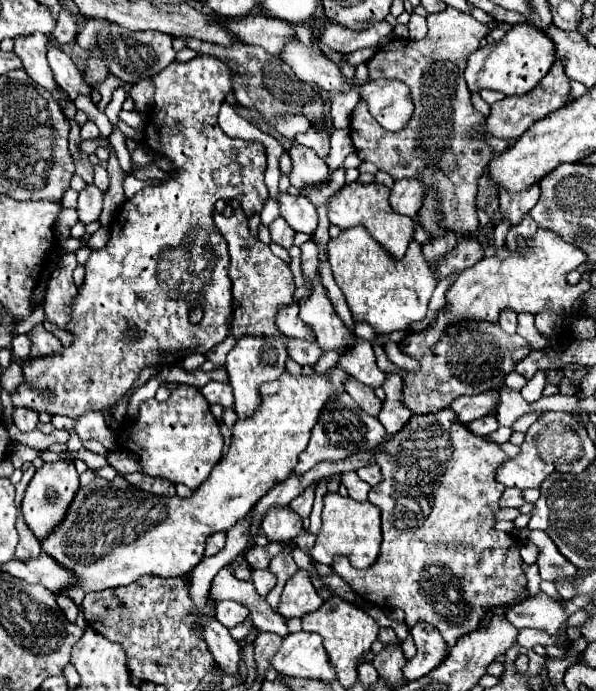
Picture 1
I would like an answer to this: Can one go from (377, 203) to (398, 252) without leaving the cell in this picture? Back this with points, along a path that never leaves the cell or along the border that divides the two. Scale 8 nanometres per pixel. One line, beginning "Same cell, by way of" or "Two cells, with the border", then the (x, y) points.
Same cell, by way of (389, 227)

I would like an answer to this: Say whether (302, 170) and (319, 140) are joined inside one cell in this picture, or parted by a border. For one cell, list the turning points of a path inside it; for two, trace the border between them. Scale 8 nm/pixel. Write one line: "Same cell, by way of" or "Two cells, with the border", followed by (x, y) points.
Two cells, with the border (295, 141), (298, 144), (314, 149), (319, 154), (319, 157), (323, 159)

